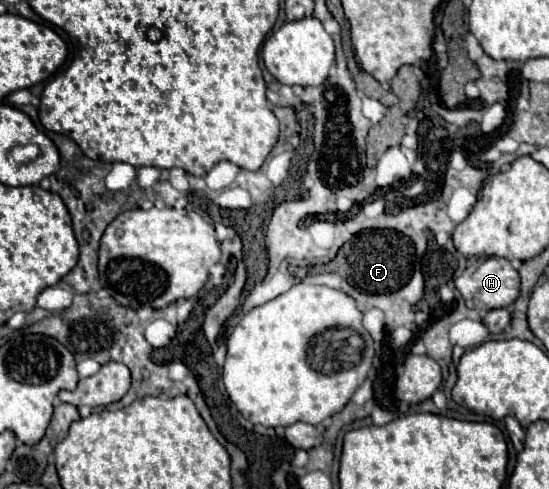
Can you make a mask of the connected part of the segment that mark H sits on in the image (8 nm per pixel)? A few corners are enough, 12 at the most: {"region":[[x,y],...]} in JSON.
{"region":[[480,257],[454,281],[476,311],[508,307],[520,275],[502,257]]}

